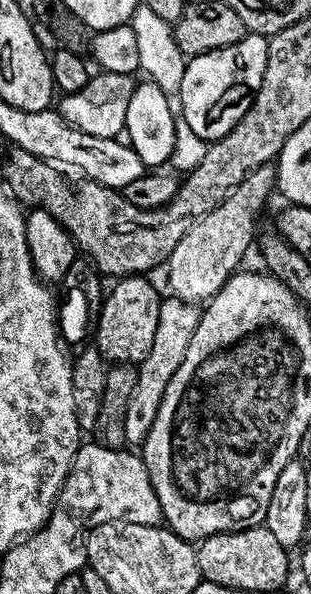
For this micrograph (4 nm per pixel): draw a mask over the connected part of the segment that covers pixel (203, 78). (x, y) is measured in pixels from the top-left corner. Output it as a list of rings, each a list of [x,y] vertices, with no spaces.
[[[248,34],[233,46],[218,48],[187,60],[177,93],[177,108],[197,138],[206,142],[219,140],[229,134],[237,122],[241,122],[261,86],[261,78],[265,78],[267,41],[268,37]]]

